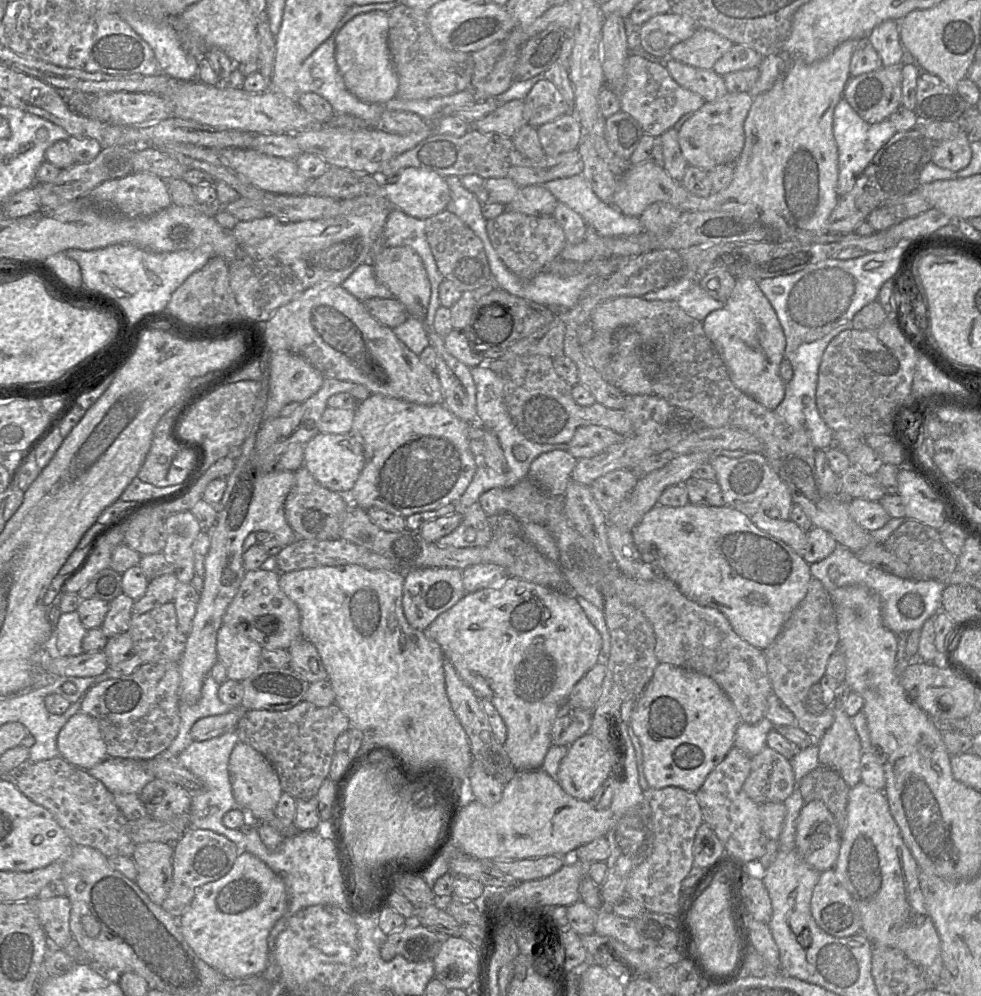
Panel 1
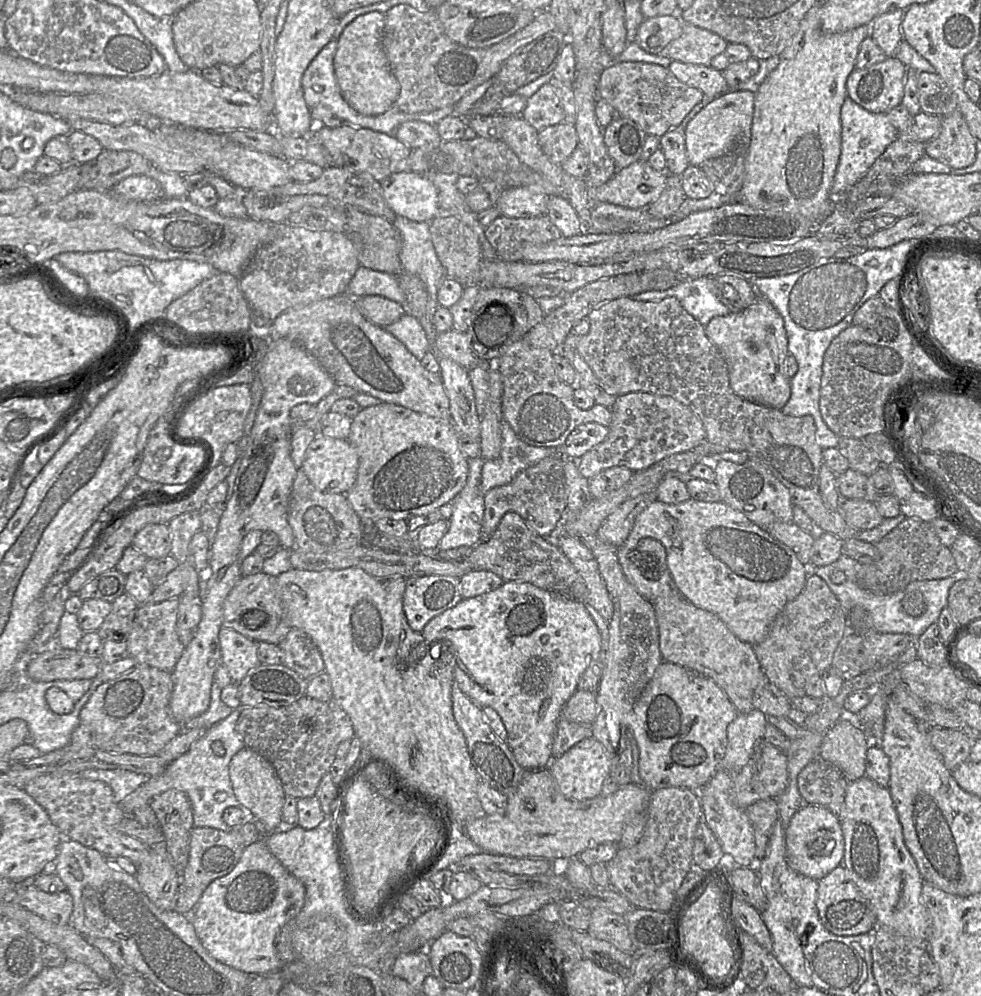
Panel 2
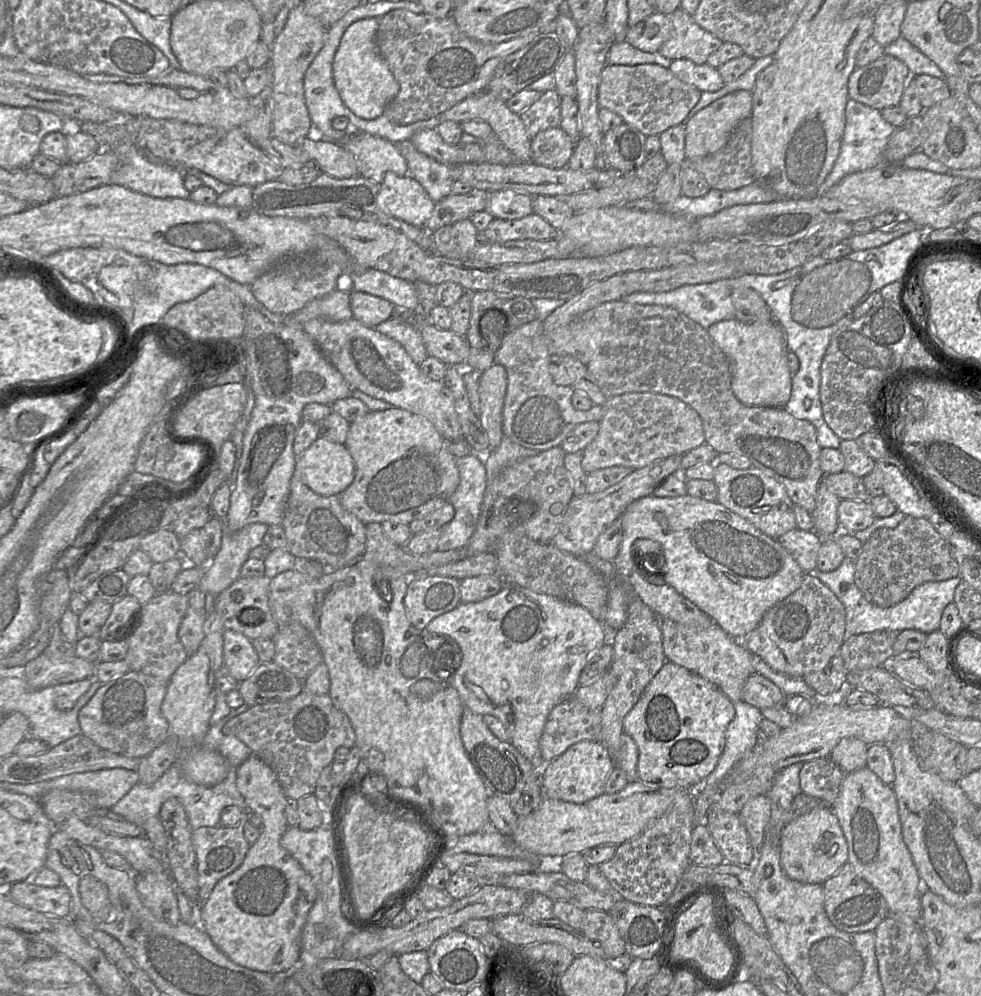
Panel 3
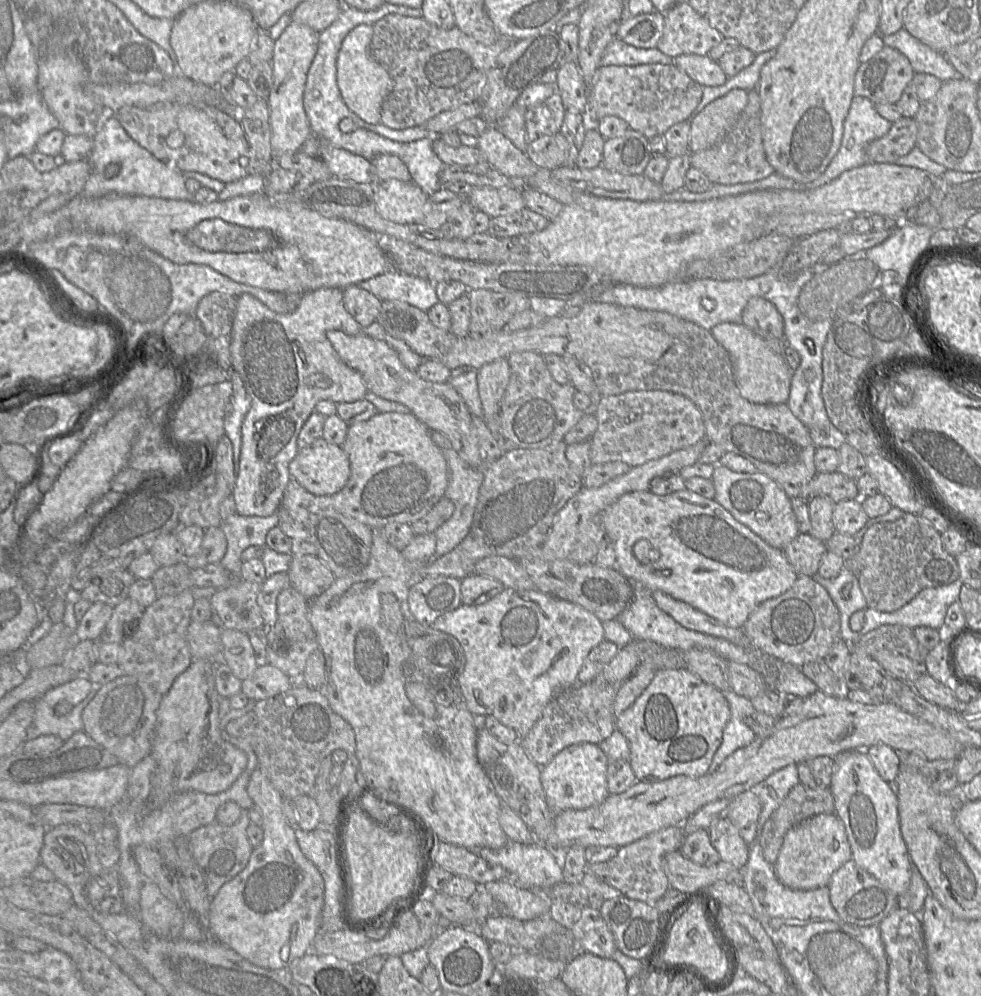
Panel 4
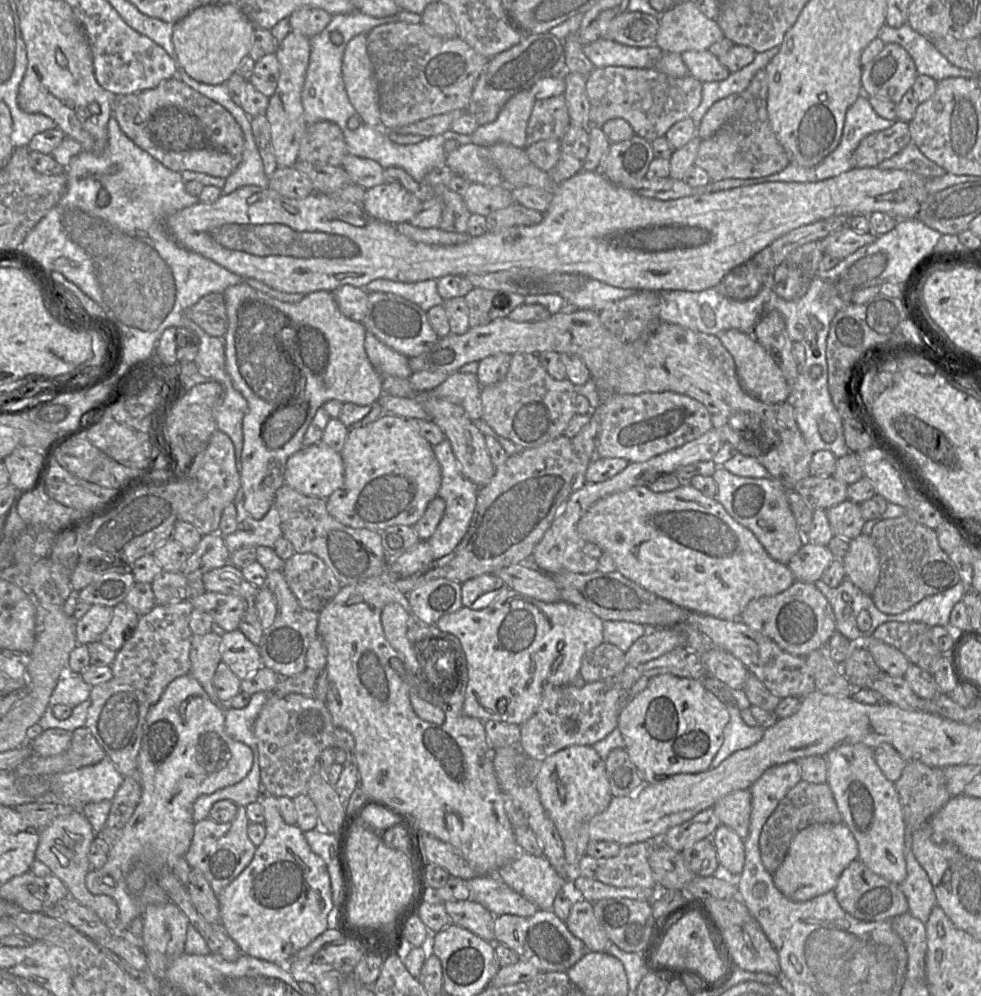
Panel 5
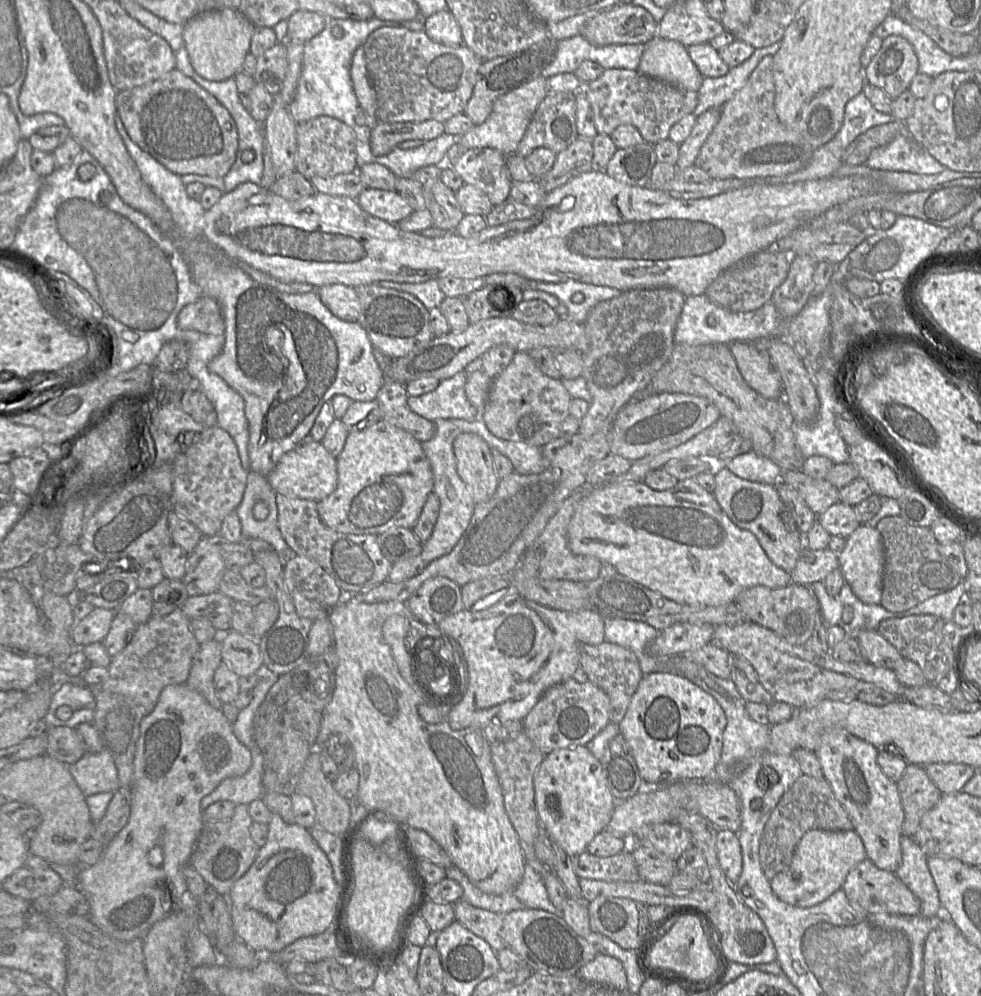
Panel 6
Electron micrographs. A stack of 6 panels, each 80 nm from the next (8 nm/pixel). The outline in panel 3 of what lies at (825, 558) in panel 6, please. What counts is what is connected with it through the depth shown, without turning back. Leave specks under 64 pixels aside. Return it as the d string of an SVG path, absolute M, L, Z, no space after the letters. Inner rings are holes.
M798 528L788 531L778 538L779 543L793 556L805 573L816 568L818 551L823 538L814 531Z

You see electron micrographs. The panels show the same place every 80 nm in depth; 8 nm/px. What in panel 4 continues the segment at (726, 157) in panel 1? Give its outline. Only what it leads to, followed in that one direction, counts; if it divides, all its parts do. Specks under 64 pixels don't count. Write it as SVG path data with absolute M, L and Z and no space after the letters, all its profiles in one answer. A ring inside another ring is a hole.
M732 89L707 104L690 122L689 152L694 153L719 143L748 103L748 91Z

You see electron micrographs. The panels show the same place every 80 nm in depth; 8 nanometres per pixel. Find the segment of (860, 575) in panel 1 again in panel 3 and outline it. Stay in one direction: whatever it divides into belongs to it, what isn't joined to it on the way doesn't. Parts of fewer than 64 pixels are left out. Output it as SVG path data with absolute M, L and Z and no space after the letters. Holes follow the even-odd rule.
M845 557L840 566L834 571L821 572L815 568L810 572L835 594L845 608L846 628L844 641L853 635L882 630L901 632L906 629L914 629L929 634L939 629L942 613L945 607L953 602L955 589L962 581L960 576L956 576L944 581L925 582L916 586L901 602L883 608L867 601L861 590L856 586L854 582L855 561ZM842 583L848 584L846 591L841 590Z

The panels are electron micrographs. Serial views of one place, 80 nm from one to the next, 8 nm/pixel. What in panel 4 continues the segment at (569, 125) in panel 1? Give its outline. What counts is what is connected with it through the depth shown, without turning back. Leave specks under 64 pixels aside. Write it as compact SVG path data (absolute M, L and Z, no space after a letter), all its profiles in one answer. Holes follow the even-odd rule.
M561 132L541 136L530 142L525 151L528 158L539 168L553 170L565 165L569 144Z

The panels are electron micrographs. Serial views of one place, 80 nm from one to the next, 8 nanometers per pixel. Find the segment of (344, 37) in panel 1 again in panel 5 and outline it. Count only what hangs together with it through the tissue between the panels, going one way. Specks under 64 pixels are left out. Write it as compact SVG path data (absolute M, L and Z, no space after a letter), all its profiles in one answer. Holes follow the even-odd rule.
M367 34L354 36L346 45L342 77L348 98L363 122L381 127L378 84L367 52Z

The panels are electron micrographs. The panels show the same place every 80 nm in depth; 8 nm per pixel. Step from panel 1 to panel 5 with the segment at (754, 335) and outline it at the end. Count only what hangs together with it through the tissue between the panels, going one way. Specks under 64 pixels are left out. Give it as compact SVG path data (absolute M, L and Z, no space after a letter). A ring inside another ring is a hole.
M737 329L720 331L718 339L732 355L737 377L742 388L751 396L767 404L776 404L787 401L790 395L788 383L779 366L753 335Z

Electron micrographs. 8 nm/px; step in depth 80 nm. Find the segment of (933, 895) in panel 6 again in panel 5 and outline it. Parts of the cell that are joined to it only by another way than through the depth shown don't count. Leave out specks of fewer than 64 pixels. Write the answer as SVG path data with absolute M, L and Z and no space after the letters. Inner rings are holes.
M905 847L907 875L899 884L908 903L908 913L925 923L937 904L932 884L910 848Z

